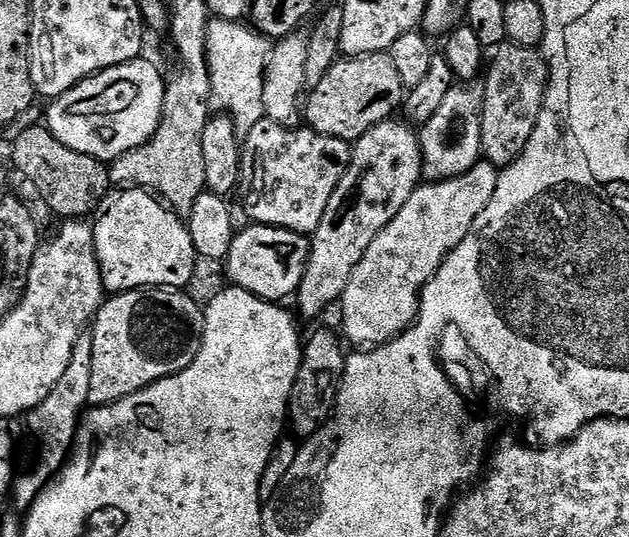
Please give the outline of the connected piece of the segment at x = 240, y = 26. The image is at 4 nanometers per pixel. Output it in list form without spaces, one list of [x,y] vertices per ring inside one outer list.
[[[209,19],[206,34],[207,68],[211,75],[209,107],[231,117],[235,132],[243,140],[258,122],[266,118],[262,99],[265,62],[272,52],[271,39],[239,21]]]

